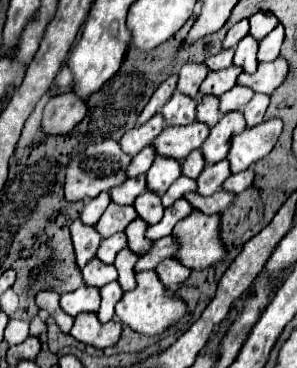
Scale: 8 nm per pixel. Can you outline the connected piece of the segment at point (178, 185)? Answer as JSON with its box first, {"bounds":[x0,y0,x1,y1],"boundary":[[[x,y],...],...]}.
{"bounds":[162,176,196,208],"boundary":[[[180,176],[180,178],[166,190],[166,194],[162,196],[162,206],[168,208],[168,206],[172,206],[178,198],[182,198],[186,192],[194,192],[194,190],[196,190],[196,180],[186,178],[186,176]]]}

